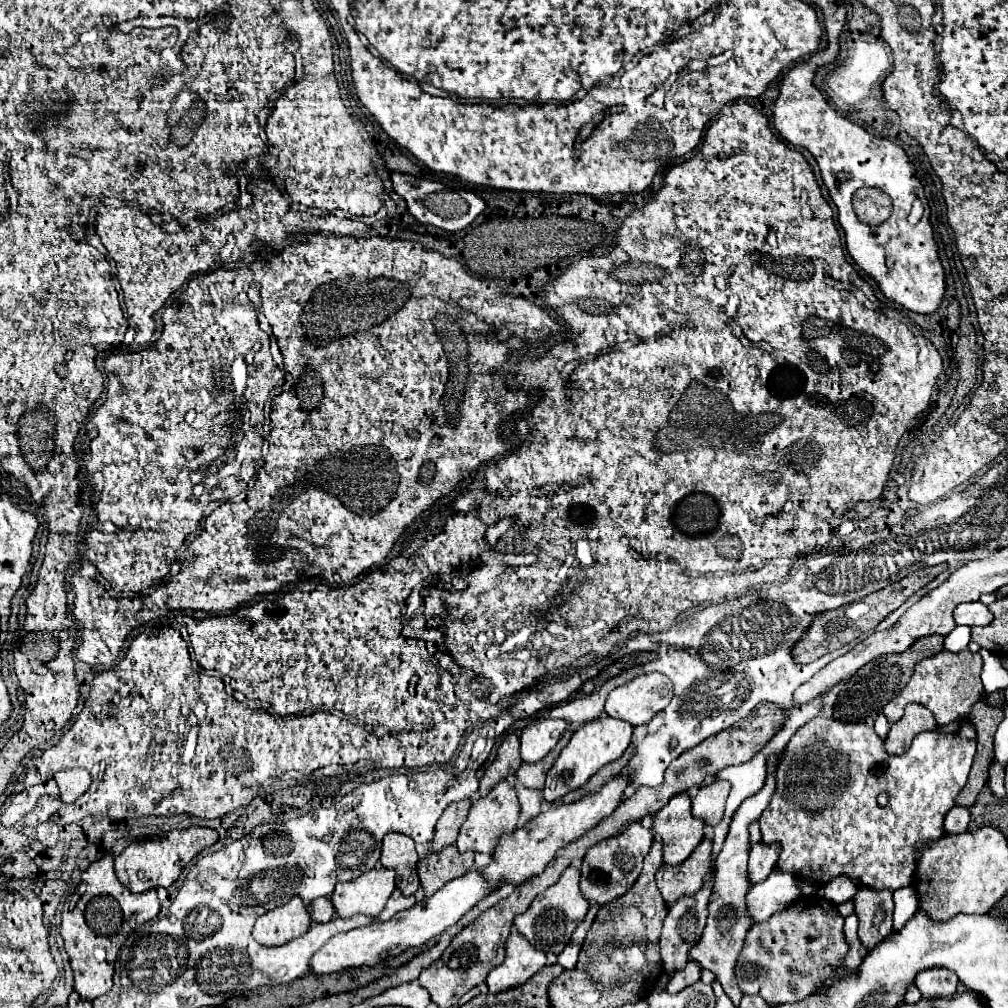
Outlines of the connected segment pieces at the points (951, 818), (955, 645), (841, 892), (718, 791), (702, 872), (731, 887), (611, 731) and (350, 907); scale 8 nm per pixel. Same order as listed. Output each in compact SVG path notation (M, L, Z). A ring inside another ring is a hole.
M953 807L945 817L945 831L947 833L963 833L963 831L967 831L969 821L971 821L969 809Z
M956 626L947 637L945 637L945 649L947 651L961 651L967 647L971 639L971 628L967 626Z
M835 877L835 881L829 881L827 885L819 887L817 895L835 903L835 905L839 905L839 903L849 901L857 889L859 887L853 881L847 881L847 877Z
M715 779L699 787L699 793L693 797L693 815L703 819L707 825L717 825L723 819L725 799L729 791L731 791L731 783L721 779Z
M703 837L693 849L687 861L679 865L661 865L657 871L657 887L667 905L673 905L679 897L697 893L703 885L703 877L711 871L711 839Z
M771 759L765 787L759 791L759 795L749 797L749 801L743 801L743 805L737 809L737 813L731 821L731 829L725 839L725 845L715 859L715 877L713 877L713 895L709 901L709 919L707 919L707 925L705 925L705 931L703 931L699 943L689 951L689 961L697 961L703 969L713 971L715 977L719 979L719 983L723 985L725 995L733 1001L735 1007L739 1007L743 993L737 987L733 967L741 953L745 935L751 929L751 917L747 915L747 909L745 909L745 895L751 887L747 881L747 857L749 857L747 827L751 821L757 821L761 817L763 809L771 801L771 793L775 791L775 767L777 767L777 759Z
M595 719L595 721L587 721L583 727L579 727L571 741L563 747L563 751L559 753L557 761L553 763L553 767L547 773L547 783L543 789L543 799L547 803L553 803L555 799L565 797L569 791L583 787L591 775L595 775L603 765L619 759L625 749L631 743L631 735L633 735L633 725L623 723L619 719Z
M379 867L365 871L357 879L347 883L337 883L333 891L333 909L337 917L351 917L351 915L367 915L377 917L387 899L395 889L395 873L391 869Z

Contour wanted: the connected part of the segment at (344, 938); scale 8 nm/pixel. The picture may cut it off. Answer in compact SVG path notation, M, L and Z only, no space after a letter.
M471 869L463 877L449 881L445 887L441 887L431 897L425 897L423 901L415 903L411 909L399 911L393 919L389 919L385 923L373 921L367 927L359 927L359 929L331 937L323 945L323 949L319 949L311 957L309 969L315 975L327 975L327 973L339 973L343 969L353 969L353 967L363 967L363 965L375 967L377 963L385 961L387 957L395 957L411 947L421 947L429 939L439 937L443 931L447 931L451 925L455 925L469 909L473 909L489 893L491 891L489 891L487 883L483 881L481 873L477 869Z

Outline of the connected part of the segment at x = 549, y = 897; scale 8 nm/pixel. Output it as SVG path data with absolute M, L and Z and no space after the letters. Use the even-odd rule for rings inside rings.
M569 867L563 871L563 875L559 877L559 881L555 885L551 885L549 889L545 889L533 903L531 907L515 917L515 927L519 929L519 933L523 937L527 937L531 941L531 945L535 945L537 949L543 949L545 953L555 953L559 955L565 945L569 943L575 927L583 921L583 917L587 915L589 909L589 901L581 895L579 891L579 869Z

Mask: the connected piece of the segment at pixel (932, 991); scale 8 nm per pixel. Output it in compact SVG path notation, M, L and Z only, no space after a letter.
M931 967L917 973L913 983L923 997L951 997L957 991L955 973L943 967Z

